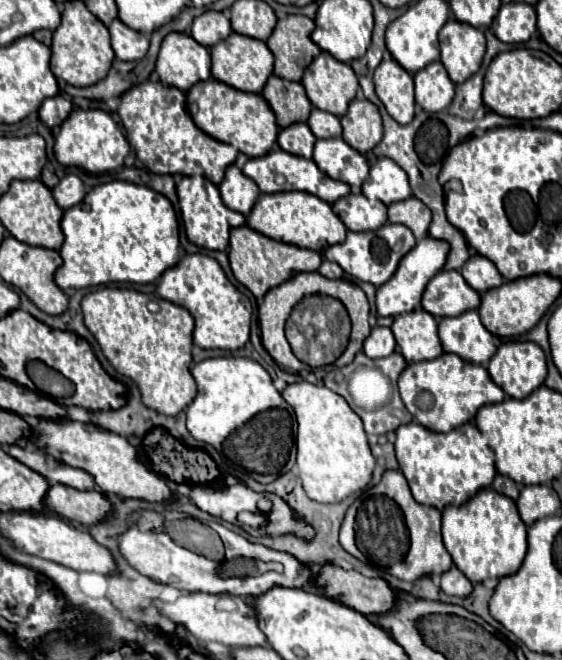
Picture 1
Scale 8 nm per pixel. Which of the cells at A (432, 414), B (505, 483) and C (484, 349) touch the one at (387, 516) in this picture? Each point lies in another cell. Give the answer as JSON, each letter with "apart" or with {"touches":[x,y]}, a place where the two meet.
{"A":"apart","B":"apart","C":"apart"}

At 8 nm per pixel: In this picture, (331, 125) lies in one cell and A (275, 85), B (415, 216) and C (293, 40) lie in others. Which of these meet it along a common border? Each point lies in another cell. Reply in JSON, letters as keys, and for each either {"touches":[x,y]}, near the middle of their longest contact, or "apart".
{"A":{"touches":[309,113]},"B":"apart","C":"apart"}

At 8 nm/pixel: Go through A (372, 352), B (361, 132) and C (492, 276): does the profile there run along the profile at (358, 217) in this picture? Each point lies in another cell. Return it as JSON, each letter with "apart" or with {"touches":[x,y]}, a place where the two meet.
{"A":"apart","B":"apart","C":"apart"}

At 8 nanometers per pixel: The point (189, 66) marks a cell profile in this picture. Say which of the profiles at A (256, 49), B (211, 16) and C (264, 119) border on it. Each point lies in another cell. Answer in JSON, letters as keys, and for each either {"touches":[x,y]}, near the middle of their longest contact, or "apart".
{"A":{"touches":[210,62]},"B":{"touches":[197,42]},"C":{"touches":[199,82]}}

